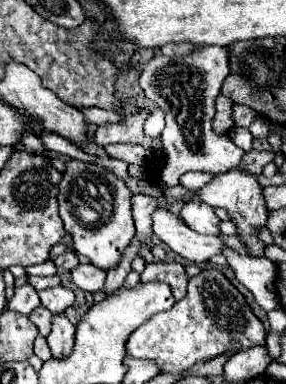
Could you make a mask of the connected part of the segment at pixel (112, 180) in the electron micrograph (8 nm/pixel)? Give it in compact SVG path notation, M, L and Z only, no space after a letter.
M70 160L66 164L58 194L60 218L66 232L72 236L74 252L86 256L90 264L104 272L118 266L124 250L130 246L136 234L130 198L132 192L126 188L126 184L102 166L86 164L80 160Z

